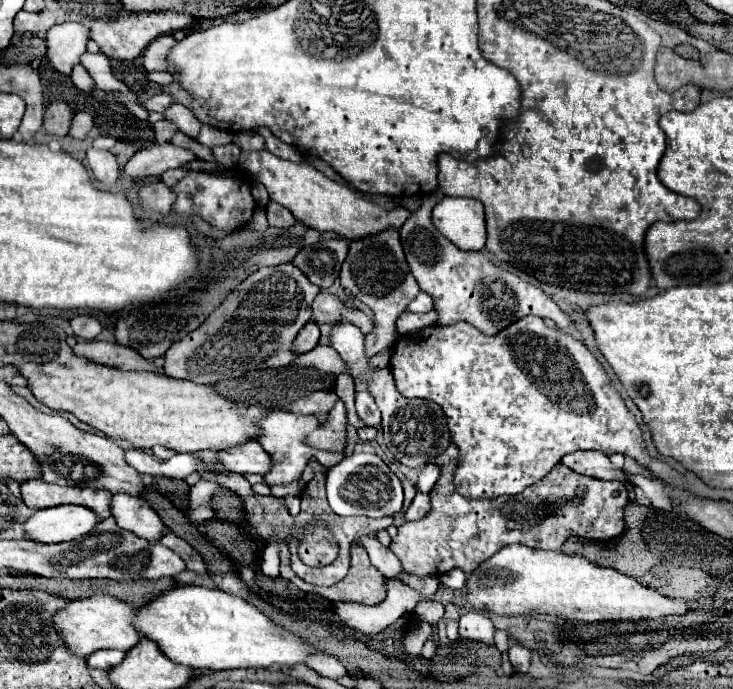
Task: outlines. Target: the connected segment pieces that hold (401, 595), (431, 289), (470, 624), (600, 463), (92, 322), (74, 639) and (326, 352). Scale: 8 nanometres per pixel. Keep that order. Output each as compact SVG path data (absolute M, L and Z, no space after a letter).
M386 579L386 589L388 589L386 601L376 607L350 601L334 603L336 617L354 631L360 631L364 635L374 635L392 625L402 615L410 613L420 601L420 595L398 579Z
M436 189L423 198L422 207L412 213L400 227L400 241L406 253L410 273L420 289L434 299L438 325L454 325L460 321L470 323L484 335L494 335L526 315L552 319L560 329L570 327L570 317L536 285L522 281L510 271L494 265L484 251L462 251L450 243L430 221L430 211L443 193Z
M471 611L459 618L458 635L462 639L482 641L486 645L494 645L494 625L478 611Z
M576 451L576 453L568 453L562 463L570 469L574 469L580 475L588 475L588 477L596 477L602 481L620 481L620 483L628 483L630 475L624 473L624 469L618 469L612 465L612 461L608 459L608 455L604 455L602 451Z
M78 315L70 321L70 325L72 325L72 331L78 339L96 339L98 333L102 331L100 321L92 315Z
M92 595L86 599L68 601L64 609L58 609L52 617L52 627L64 641L66 649L76 657L88 657L98 649L132 649L142 637L132 627L134 607L128 603L114 599L110 595Z
M316 345L312 351L304 353L304 355L298 355L290 365L294 367L314 367L314 369L320 369L320 373L324 375L340 375L340 373L348 373L348 367L346 363L342 361L342 357L338 357L338 353L326 345Z

